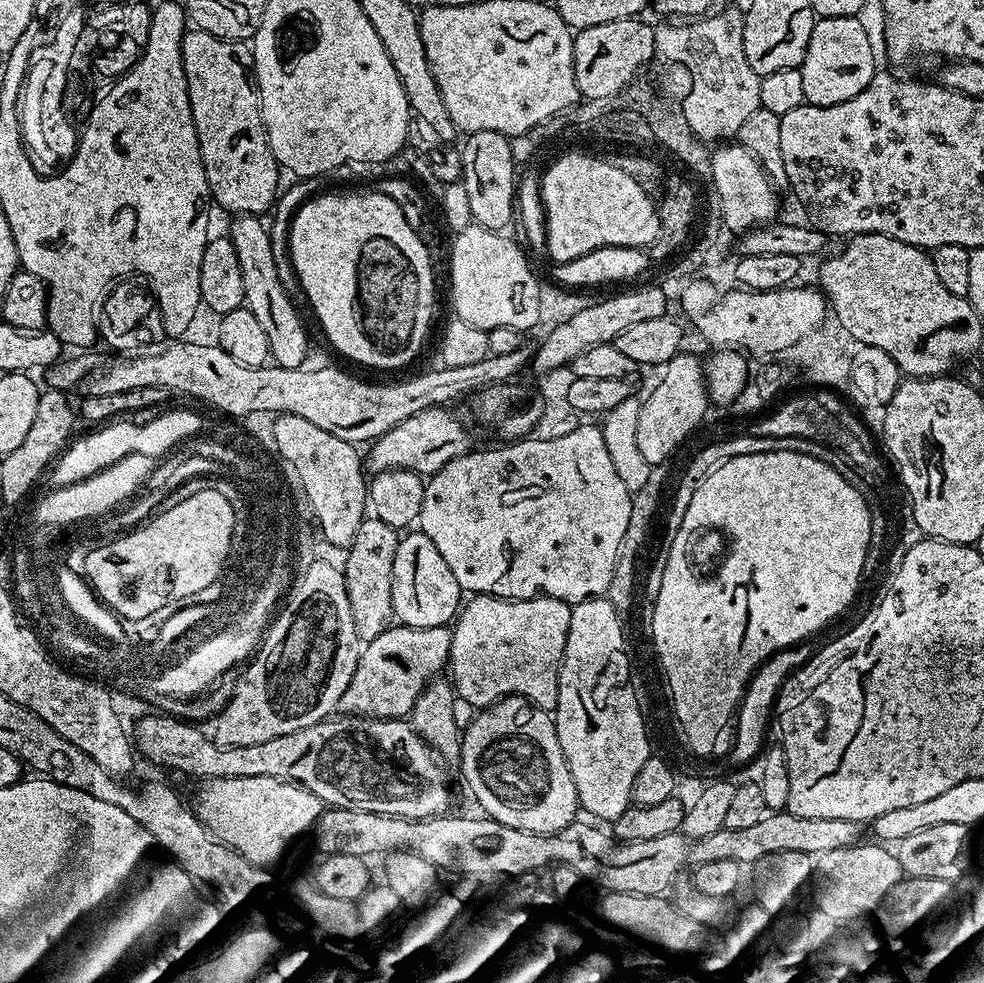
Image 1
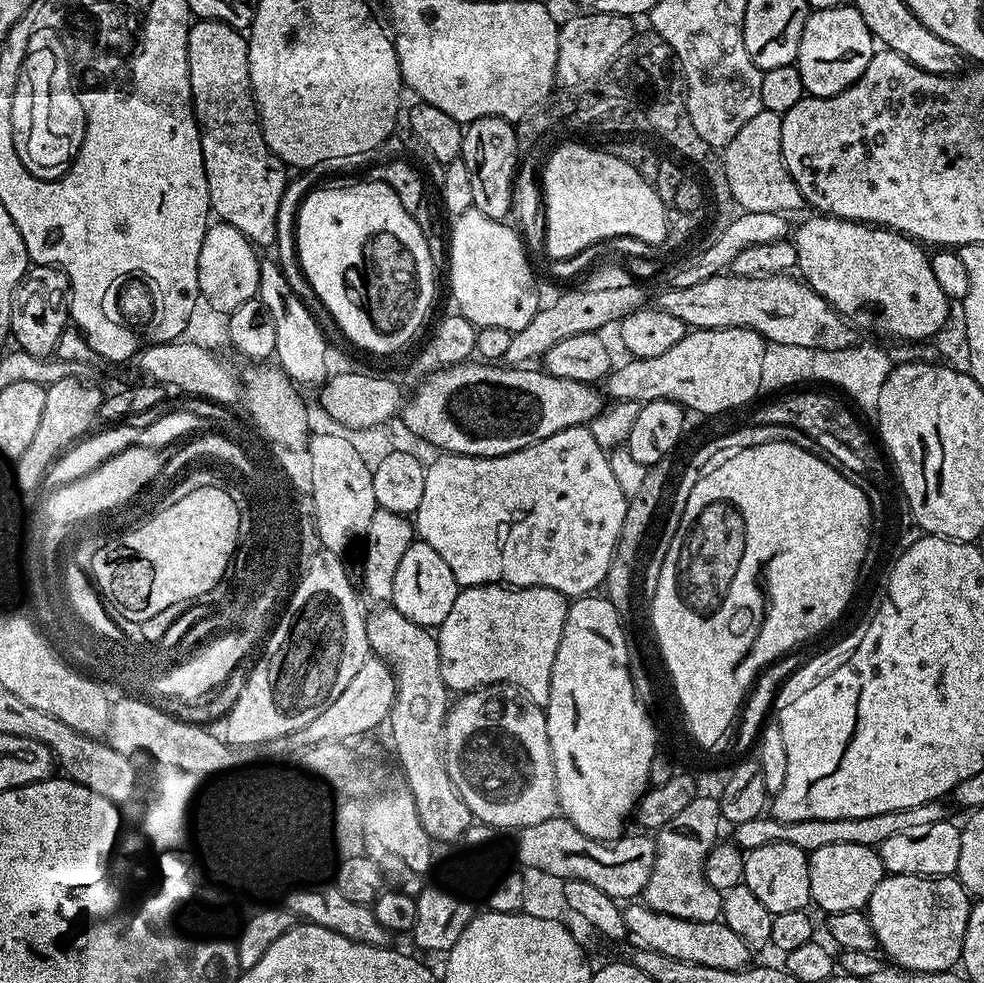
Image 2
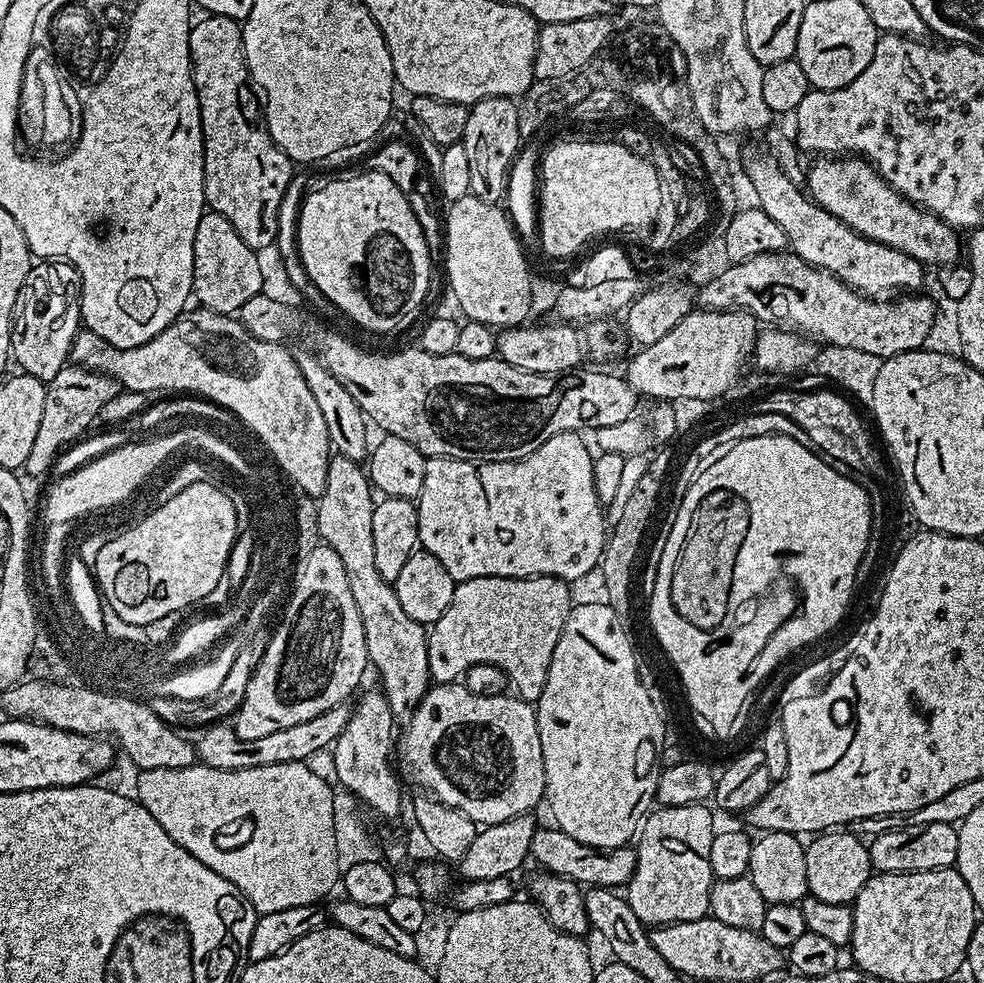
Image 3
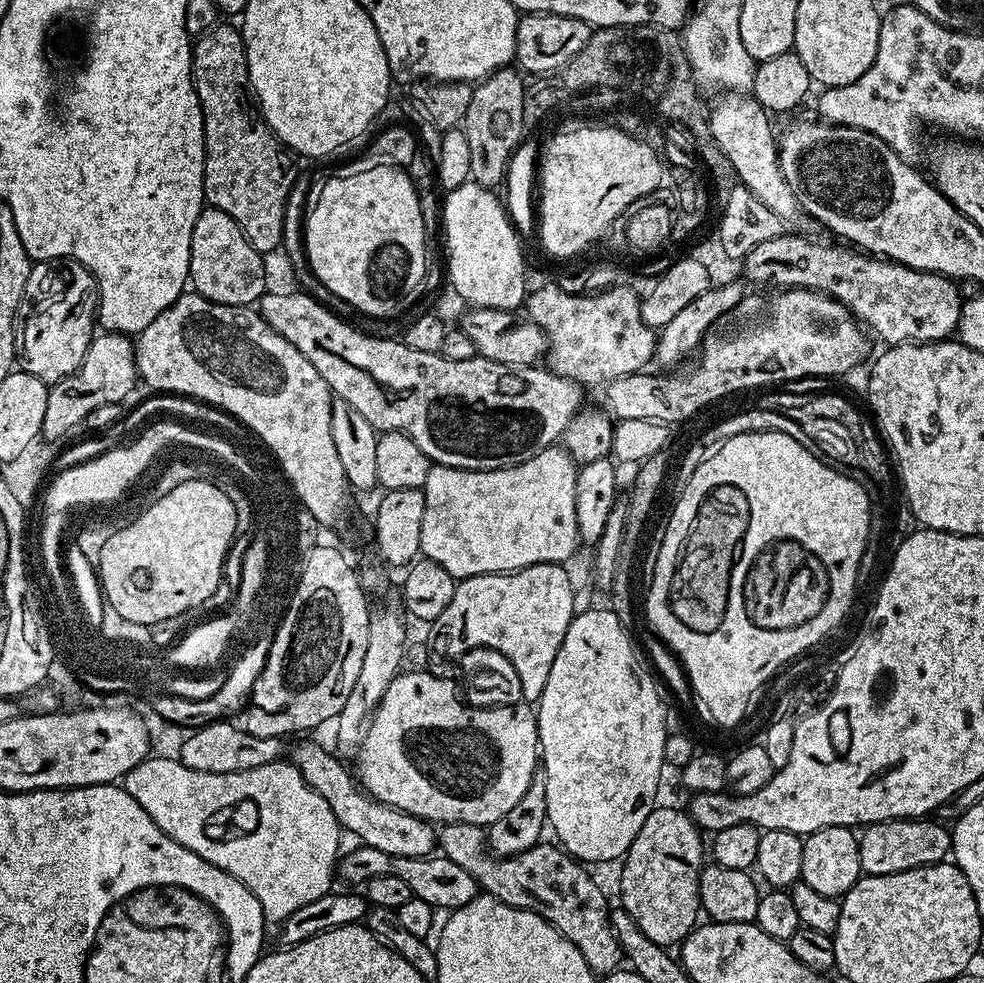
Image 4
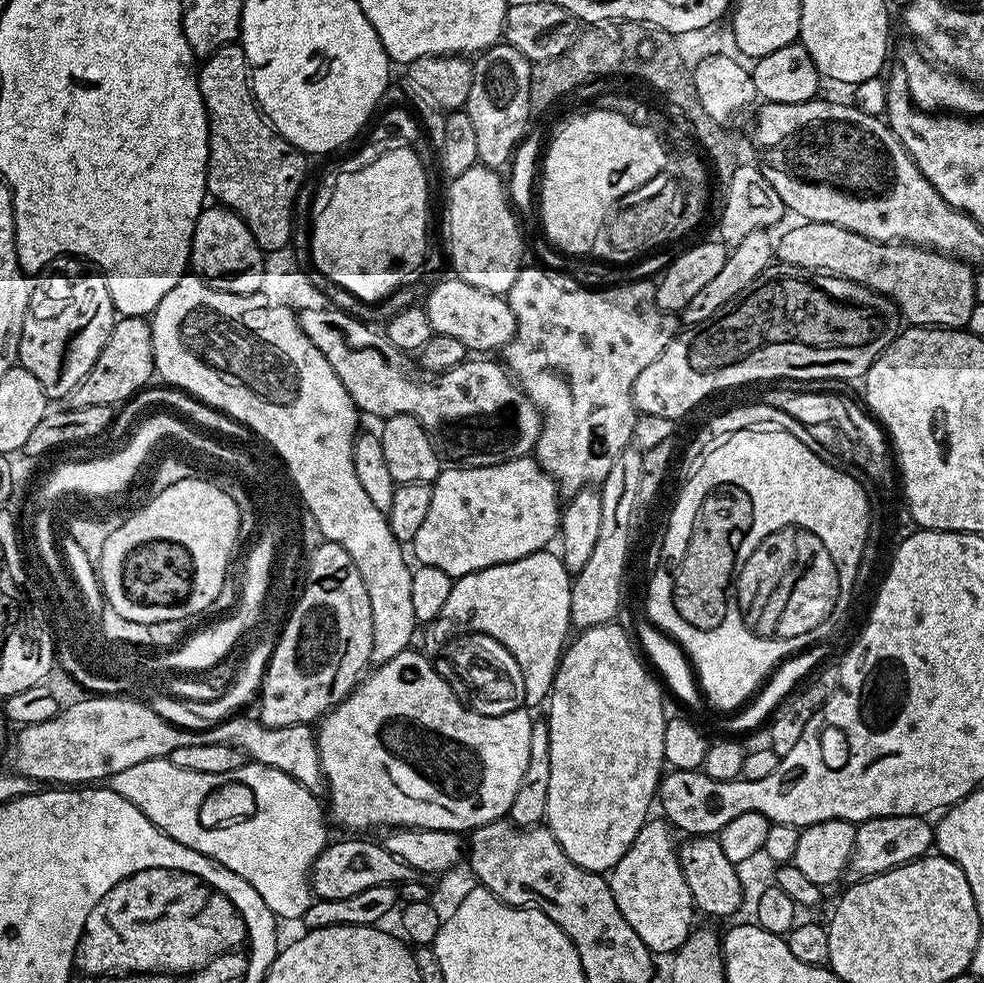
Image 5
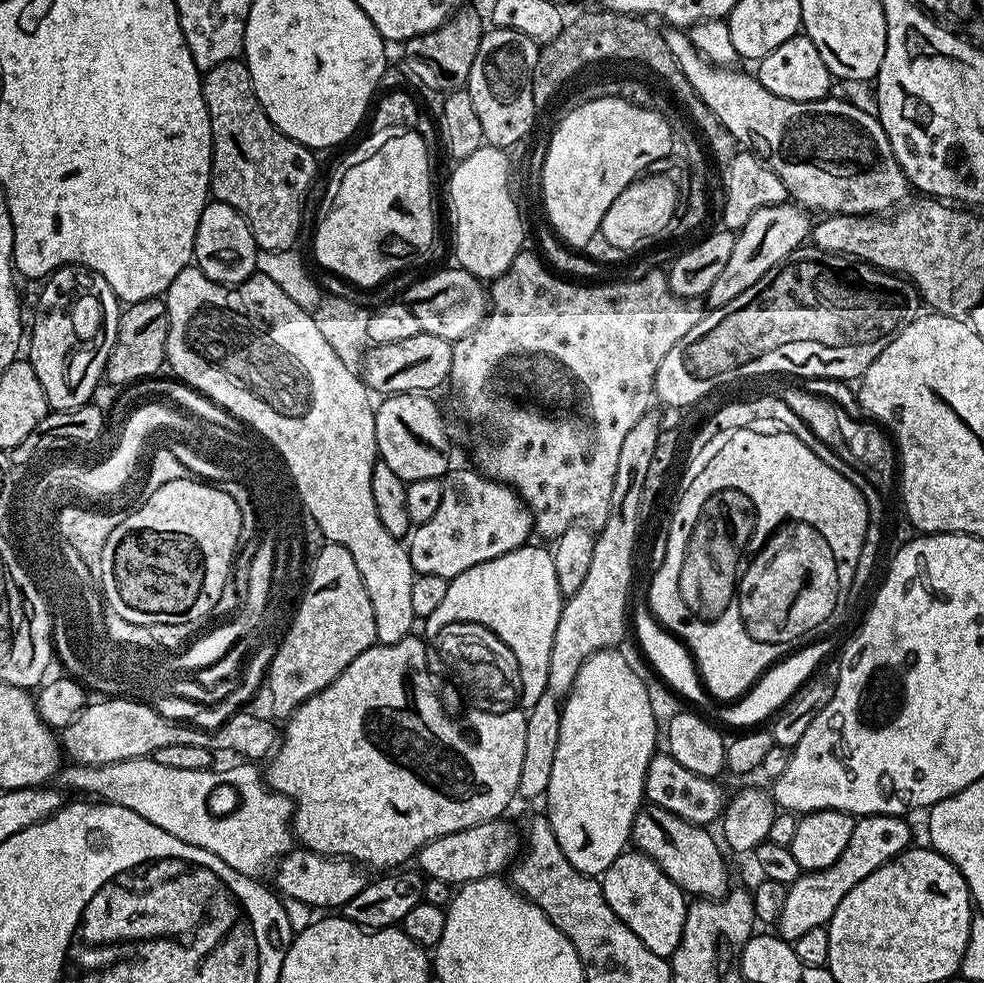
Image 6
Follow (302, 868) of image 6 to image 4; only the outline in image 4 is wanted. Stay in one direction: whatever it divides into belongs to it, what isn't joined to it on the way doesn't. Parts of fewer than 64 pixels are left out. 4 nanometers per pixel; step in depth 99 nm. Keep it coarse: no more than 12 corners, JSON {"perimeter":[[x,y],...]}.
{"perimeter":[[356,846],[338,860],[349,885],[394,874],[433,908],[466,906],[476,879],[442,854],[398,858]]}

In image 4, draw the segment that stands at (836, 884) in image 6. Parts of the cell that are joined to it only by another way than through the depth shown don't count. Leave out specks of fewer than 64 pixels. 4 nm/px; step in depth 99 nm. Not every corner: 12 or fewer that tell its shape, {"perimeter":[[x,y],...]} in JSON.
{"perimeter":[[932,818],[883,820],[858,836],[861,873],[947,861],[951,831]]}

